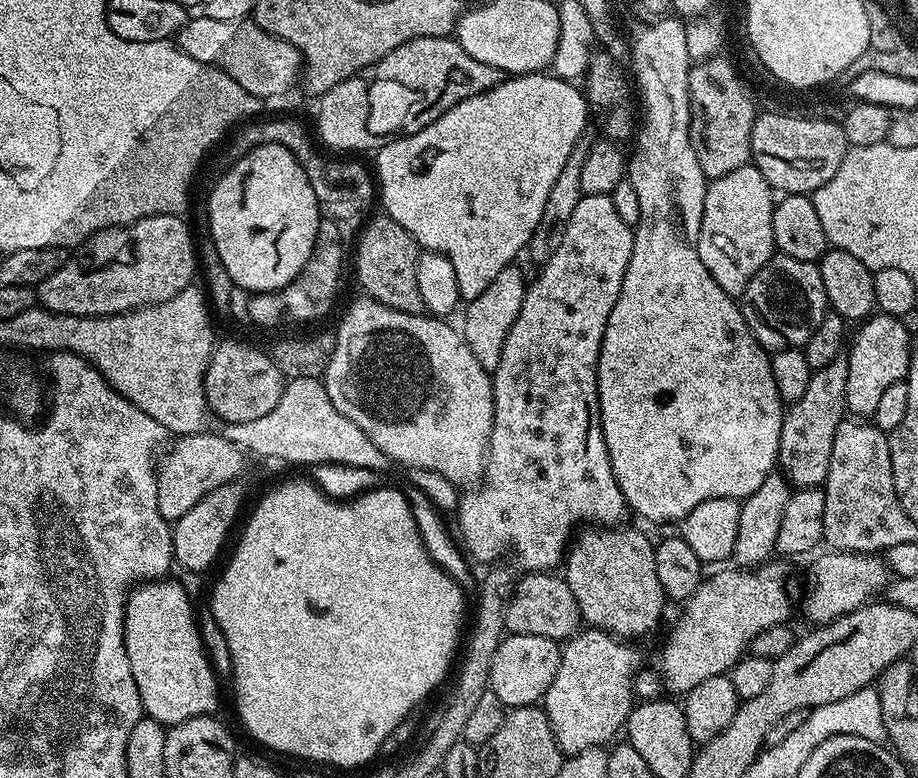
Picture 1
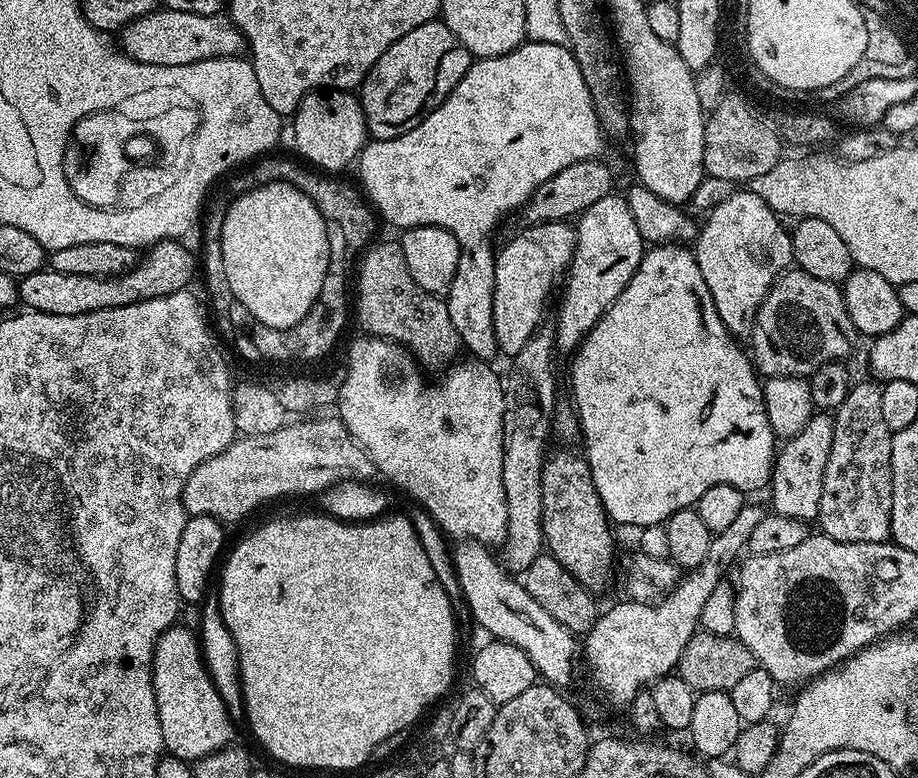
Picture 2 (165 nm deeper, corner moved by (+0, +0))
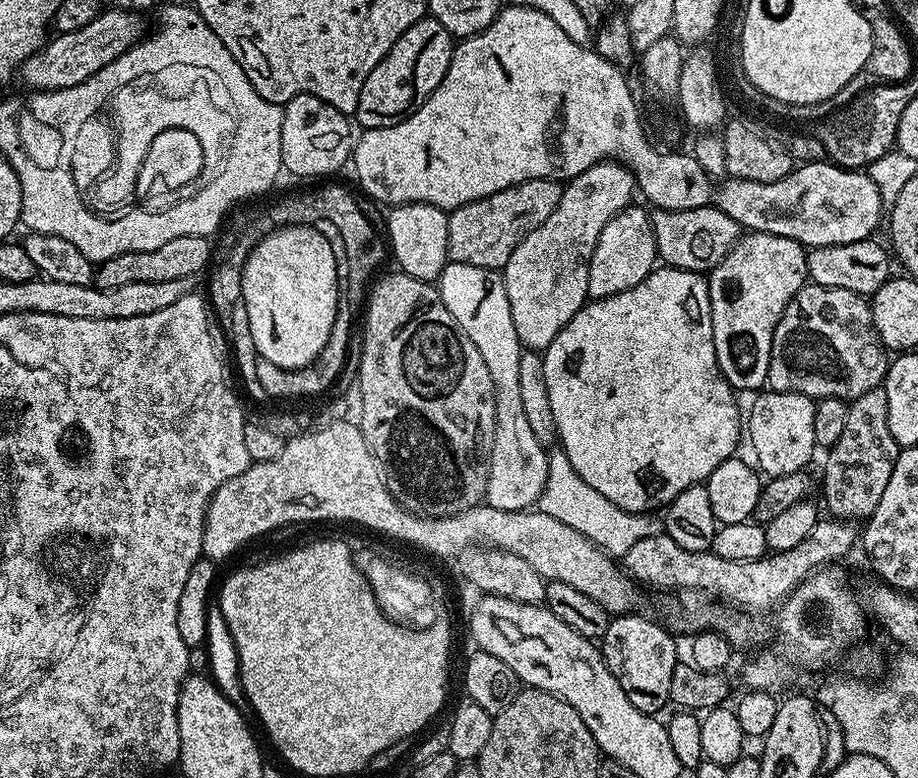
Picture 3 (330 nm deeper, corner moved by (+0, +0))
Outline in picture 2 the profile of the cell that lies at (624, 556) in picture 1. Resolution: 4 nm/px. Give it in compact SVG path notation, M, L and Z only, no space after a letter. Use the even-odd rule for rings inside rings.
M579 451L576 452L556 452L553 456L551 453L544 461L544 469L540 475L544 542L550 555L562 562L562 566L566 566L566 570L570 570L570 574L574 574L580 584L589 590L597 590L596 588L606 587L612 576L612 563L616 560L616 540L612 537L613 525L598 498L587 459Z

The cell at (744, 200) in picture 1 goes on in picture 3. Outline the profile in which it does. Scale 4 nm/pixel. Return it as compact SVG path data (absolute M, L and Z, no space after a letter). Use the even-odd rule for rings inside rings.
M748 232L741 235L722 262L707 273L706 279L716 365L737 393L755 393L768 382L774 330L794 294L798 294L808 280L808 252L803 244L790 238Z

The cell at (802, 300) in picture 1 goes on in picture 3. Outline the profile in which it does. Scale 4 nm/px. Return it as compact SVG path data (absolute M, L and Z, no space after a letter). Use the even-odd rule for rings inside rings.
M808 282L802 290L798 290L798 294L794 294L774 330L767 387L773 392L806 394L815 401L838 398L851 402L866 394L866 390L874 390L883 385L889 363L889 353L880 343L878 330L874 330L869 301L850 290L838 290Z

